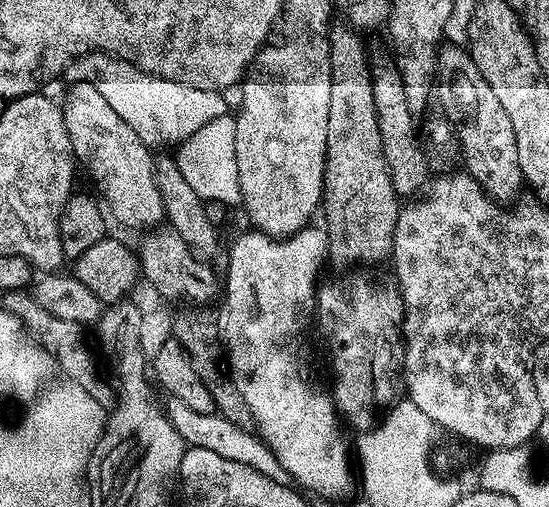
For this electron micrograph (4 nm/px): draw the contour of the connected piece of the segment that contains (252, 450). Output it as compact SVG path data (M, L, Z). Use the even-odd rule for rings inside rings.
M166 394L163 399L163 410L167 414L171 425L184 440L185 445L212 450L221 455L222 458L229 458L230 461L240 462L242 465L258 470L260 474L264 474L271 481L278 482L279 485L291 485L292 479L289 472L276 460L276 457L272 455L272 449L259 435L256 435L253 431L251 431L252 433L248 432L249 429L241 424L230 422L220 413L201 414L194 411L186 405L186 402L173 395Z

